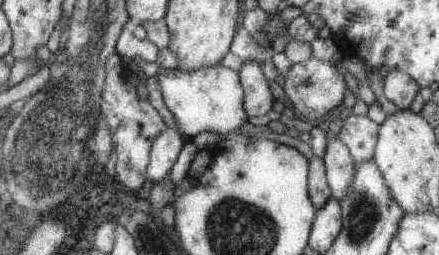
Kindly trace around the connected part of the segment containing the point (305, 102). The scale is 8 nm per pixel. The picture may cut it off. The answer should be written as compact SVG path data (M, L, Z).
M311 57L304 62L292 64L284 73L283 92L291 102L293 109L309 121L319 121L325 113L331 111L343 102L346 84L341 71L333 64L318 61Z

